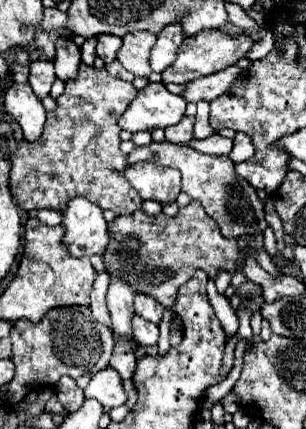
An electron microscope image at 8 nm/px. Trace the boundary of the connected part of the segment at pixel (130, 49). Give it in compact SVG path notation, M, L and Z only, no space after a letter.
M127 33L123 37L121 49L117 51L117 61L135 77L147 77L151 73L149 67L151 45L155 45L153 33Z

